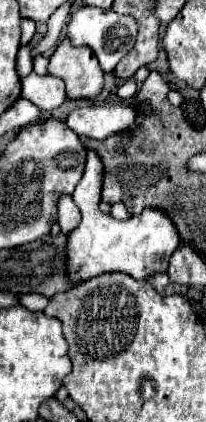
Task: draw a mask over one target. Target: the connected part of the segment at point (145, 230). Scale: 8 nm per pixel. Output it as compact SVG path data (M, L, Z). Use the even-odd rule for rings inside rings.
M89 150L87 166L81 182L73 192L73 200L79 206L83 220L81 224L67 236L67 276L75 284L91 280L99 274L107 272L125 272L135 280L143 280L157 272L165 272L169 266L171 254L179 248L179 236L175 236L175 228L171 228L171 220L163 216L163 212L143 210L139 216L131 220L115 220L99 210L101 199L103 170L99 156Z

